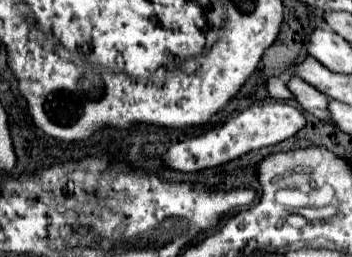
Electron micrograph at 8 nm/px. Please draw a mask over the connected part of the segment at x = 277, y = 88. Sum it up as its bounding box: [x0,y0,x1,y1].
[267,77,294,100]

